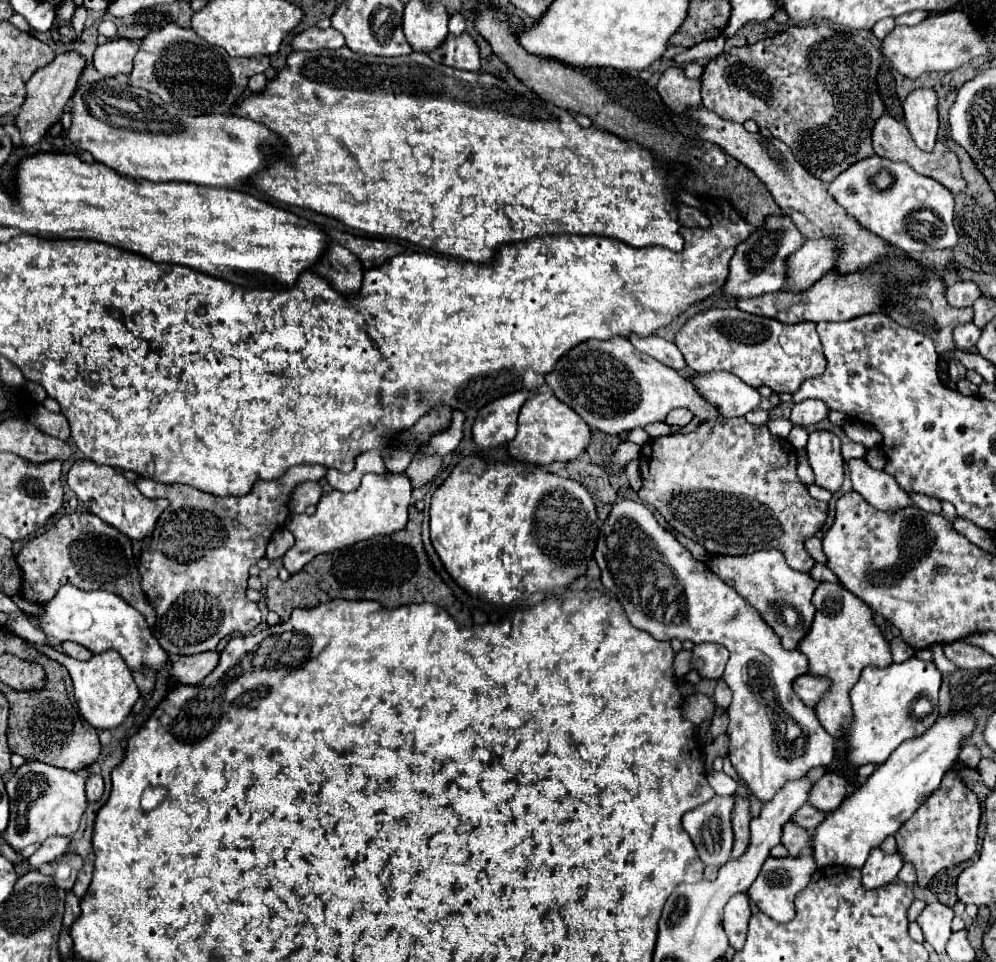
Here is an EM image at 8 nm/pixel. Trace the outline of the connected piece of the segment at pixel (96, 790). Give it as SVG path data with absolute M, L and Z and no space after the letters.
M91 775L87 779L87 799L89 801L99 801L103 795L103 777L101 775Z

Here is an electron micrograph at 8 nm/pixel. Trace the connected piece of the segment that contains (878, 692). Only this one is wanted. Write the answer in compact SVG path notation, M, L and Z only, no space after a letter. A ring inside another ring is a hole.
M911 657L903 663L893 663L891 667L865 667L859 681L851 689L851 705L855 719L845 737L849 761L855 765L881 765L905 739L917 737L925 729L929 729L939 717L939 687L941 673L933 661L921 661L917 657ZM919 697L927 697L933 707L933 711L925 717L915 717L913 713L913 705Z

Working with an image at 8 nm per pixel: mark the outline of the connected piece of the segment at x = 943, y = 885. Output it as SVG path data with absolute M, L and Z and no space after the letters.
M974 856L968 861L959 863L959 865L955 865L955 867L951 867L951 869L945 869L945 871L937 873L937 875L931 879L929 889L935 893L935 897L937 897L941 903L945 903L945 905L949 905L949 907L953 907L953 905L957 903L955 881L957 881L959 873L961 873L961 871L963 871L967 866L975 863L978 858L979 856Z

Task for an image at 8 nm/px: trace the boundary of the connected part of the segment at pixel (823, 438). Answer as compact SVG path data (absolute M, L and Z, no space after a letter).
M817 429L809 435L807 459L815 471L815 483L837 491L843 483L843 457L839 457L841 441L833 431Z

